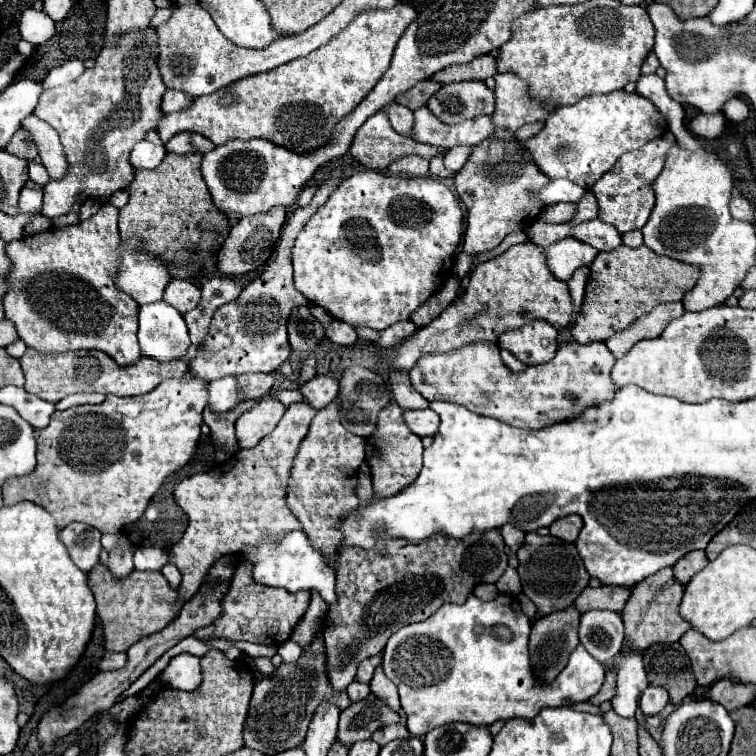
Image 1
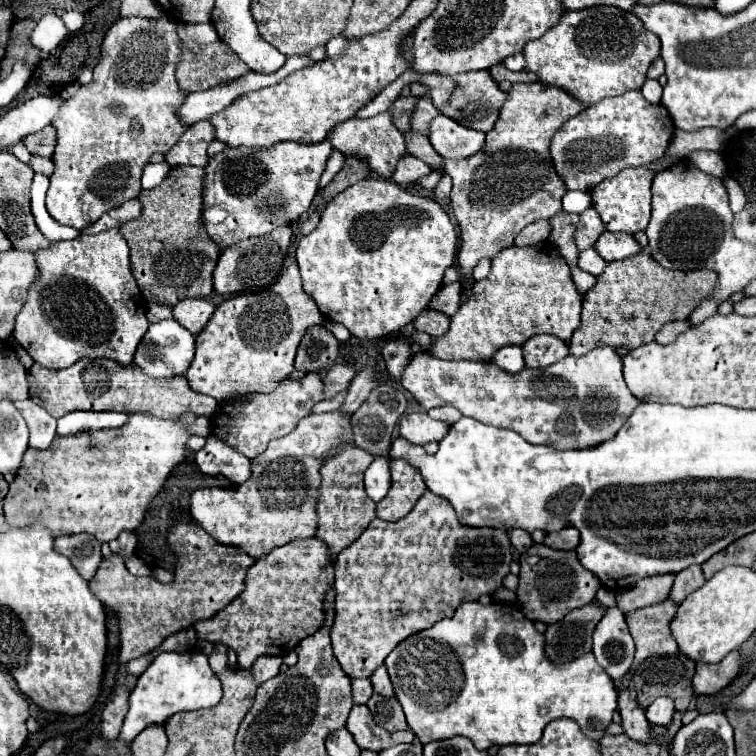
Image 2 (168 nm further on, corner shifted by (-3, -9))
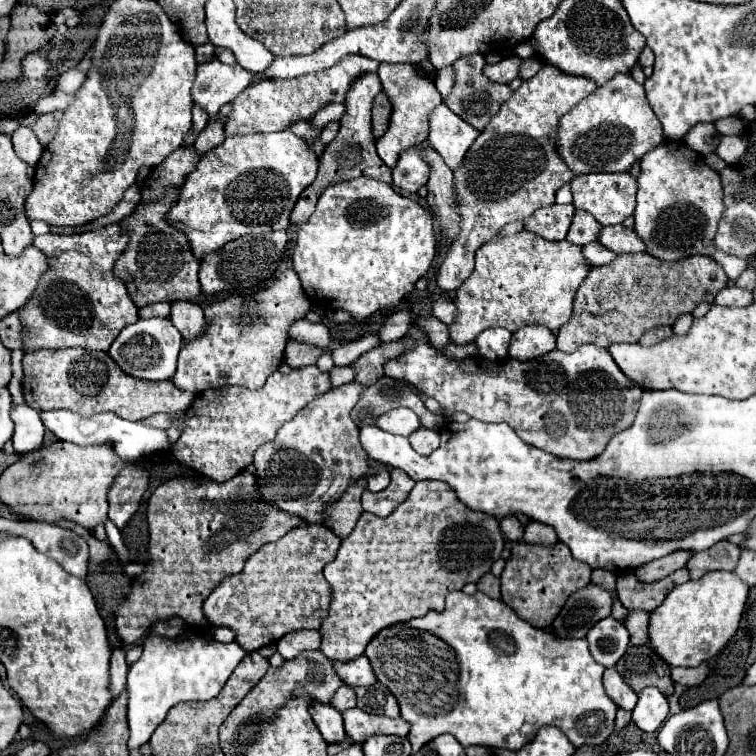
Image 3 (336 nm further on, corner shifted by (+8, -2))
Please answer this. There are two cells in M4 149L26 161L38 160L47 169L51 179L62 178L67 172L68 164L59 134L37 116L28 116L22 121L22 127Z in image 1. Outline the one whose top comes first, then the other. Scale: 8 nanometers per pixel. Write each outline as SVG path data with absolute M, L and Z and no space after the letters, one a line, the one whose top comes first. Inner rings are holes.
M34 115L22 121L22 127L30 133L34 144L37 145L38 161L47 169L49 177L57 180L65 176L68 164L59 134L54 128Z
M23 127L15 132L15 135L4 149L10 154L15 154L15 156L19 156L19 158L24 158L26 161L30 159L39 160L37 145L34 144L30 133L25 131Z

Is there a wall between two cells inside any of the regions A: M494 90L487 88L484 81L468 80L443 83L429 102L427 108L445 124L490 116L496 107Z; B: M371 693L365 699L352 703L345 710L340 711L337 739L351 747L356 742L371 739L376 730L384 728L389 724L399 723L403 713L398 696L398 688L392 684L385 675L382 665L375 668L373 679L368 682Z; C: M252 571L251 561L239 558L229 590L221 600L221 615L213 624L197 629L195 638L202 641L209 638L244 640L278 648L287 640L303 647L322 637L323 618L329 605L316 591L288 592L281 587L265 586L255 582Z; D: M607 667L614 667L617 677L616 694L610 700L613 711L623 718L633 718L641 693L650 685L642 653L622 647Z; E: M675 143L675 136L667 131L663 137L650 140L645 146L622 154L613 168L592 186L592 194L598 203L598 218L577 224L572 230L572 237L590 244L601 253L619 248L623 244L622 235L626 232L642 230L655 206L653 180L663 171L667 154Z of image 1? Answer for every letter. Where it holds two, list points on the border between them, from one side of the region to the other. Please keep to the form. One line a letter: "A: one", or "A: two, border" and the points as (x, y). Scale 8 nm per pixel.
A: one
B: two, border (371, 693), (386, 703), (400, 714)
C: two, border (312, 591), (308, 607), (292, 630), (290, 639)
D: one
E: two, border (597, 218), (610, 223), (622, 234)

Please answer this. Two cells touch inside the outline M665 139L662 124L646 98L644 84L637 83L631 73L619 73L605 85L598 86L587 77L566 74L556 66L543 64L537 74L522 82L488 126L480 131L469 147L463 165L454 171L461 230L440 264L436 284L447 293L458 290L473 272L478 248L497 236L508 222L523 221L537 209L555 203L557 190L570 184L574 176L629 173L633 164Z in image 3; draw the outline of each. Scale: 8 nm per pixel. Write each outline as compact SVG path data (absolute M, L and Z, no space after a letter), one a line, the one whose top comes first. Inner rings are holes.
M543 64L480 131L463 165L454 171L461 230L440 264L436 284L441 290L458 290L473 272L478 248L497 236L508 222L523 221L537 209L555 203L557 190L571 183L574 174L556 145L559 121L597 88L598 84L587 77L566 74L556 66Z
M619 73L561 118L556 145L561 158L569 165L574 176L579 176L601 172L629 173L633 164L640 161L644 154L660 146L665 139L662 124L646 98L644 84L637 83L631 73Z

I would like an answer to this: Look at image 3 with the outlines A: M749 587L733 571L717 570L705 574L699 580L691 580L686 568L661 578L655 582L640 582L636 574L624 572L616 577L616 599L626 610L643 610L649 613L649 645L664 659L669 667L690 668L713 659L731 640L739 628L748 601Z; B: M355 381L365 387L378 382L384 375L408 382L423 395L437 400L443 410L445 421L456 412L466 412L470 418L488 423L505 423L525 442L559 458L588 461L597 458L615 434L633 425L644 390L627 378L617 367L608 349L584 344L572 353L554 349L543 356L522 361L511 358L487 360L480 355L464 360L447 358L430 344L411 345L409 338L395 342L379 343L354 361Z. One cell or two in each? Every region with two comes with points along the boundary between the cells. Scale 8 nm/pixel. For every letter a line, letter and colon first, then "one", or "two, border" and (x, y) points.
A: two, border (690, 579), (677, 585), (650, 613)
B: two, border (411, 345), (406, 351), (396, 357), (392, 357), (383, 365), (384, 374)

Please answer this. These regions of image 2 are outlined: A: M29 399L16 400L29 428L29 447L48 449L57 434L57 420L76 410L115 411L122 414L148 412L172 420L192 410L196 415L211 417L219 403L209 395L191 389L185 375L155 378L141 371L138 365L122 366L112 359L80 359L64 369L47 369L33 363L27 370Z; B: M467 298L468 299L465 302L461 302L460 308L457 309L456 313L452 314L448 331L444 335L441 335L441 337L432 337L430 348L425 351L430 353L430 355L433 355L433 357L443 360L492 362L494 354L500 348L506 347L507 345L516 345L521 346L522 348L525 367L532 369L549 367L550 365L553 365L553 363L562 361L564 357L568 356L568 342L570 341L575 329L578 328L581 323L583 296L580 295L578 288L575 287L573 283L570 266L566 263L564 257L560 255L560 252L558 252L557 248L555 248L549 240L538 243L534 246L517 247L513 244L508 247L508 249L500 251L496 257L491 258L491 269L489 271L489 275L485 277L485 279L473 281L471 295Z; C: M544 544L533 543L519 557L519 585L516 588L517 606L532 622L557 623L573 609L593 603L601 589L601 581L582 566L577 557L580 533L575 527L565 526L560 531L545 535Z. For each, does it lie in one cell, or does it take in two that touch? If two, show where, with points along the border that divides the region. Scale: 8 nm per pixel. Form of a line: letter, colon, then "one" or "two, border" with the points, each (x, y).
A: two, border (29, 399), (43, 406), (57, 419)
B: two, border (567, 343), (553, 334), (538, 333), (533, 334), (521, 346)
C: two, border (544, 544), (563, 550), (575, 550)

